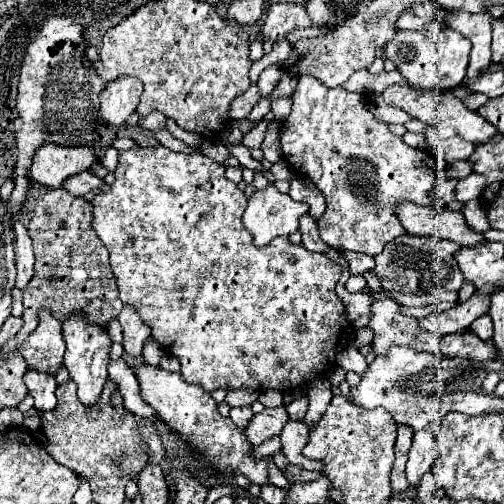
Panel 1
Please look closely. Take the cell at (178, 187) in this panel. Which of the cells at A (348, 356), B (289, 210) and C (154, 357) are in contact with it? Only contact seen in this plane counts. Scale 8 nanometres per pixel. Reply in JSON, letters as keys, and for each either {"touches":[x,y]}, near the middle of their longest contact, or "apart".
{"A":{"touches":[340,353]},"B":{"touches":[251,234]},"C":{"touches":[158,344]}}

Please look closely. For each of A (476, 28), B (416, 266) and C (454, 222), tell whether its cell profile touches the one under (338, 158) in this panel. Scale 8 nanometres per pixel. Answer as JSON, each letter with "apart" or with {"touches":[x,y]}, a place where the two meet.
{"A":"apart","B":{"touches":[389,242]},"C":{"touches":[415,203]}}

